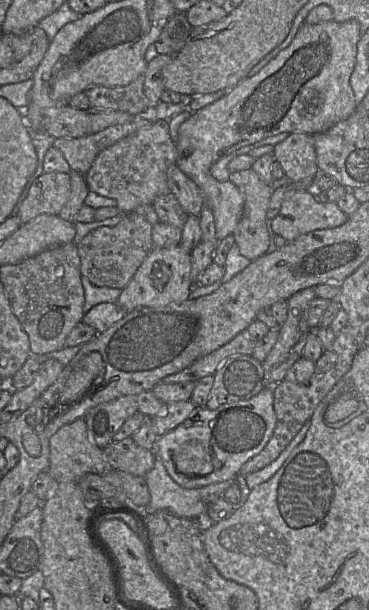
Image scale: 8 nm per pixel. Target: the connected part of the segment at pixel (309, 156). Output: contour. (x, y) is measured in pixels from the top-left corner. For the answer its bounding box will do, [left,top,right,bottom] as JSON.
[272,134,320,181]

